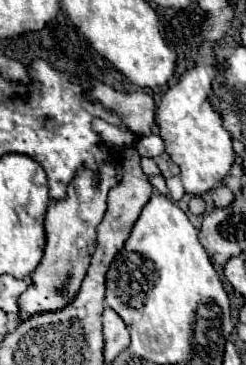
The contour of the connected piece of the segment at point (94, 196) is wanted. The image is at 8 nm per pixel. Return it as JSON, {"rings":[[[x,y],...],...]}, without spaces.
{"rings":[[[107,159],[105,163],[101,163],[97,171],[81,167],[75,179],[69,183],[65,199],[53,201],[49,205],[45,219],[45,233],[47,233],[45,255],[39,267],[31,275],[35,283],[19,297],[19,307],[21,307],[19,319],[27,319],[43,311],[63,309],[77,295],[95,249],[95,241],[97,241],[95,229],[105,215],[107,191],[115,187],[119,179],[121,179],[121,165],[115,159]]]}

